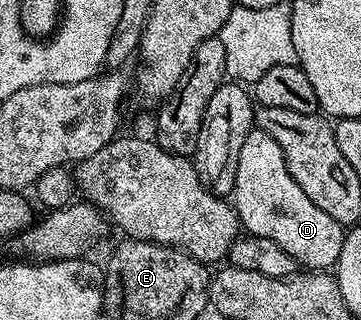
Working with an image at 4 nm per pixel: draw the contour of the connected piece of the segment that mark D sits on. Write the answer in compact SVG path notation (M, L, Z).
M257 126L252 127L237 157L233 207L239 215L240 225L250 235L277 242L277 246L281 246L285 254L293 254L295 261L304 269L334 269L341 254L344 225L309 202L309 194L293 182L293 174L289 174L289 166L285 166L285 154L281 154L281 146L277 146L276 140L269 138L269 134Z

